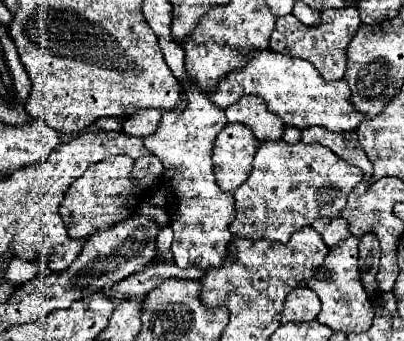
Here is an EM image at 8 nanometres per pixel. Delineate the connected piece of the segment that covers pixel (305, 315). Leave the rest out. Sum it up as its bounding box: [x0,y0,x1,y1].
[282,288,320,324]

